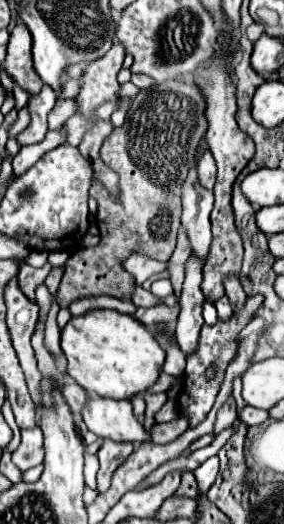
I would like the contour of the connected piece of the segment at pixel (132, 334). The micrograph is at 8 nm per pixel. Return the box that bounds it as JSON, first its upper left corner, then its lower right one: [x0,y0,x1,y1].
[60,309,166,399]

